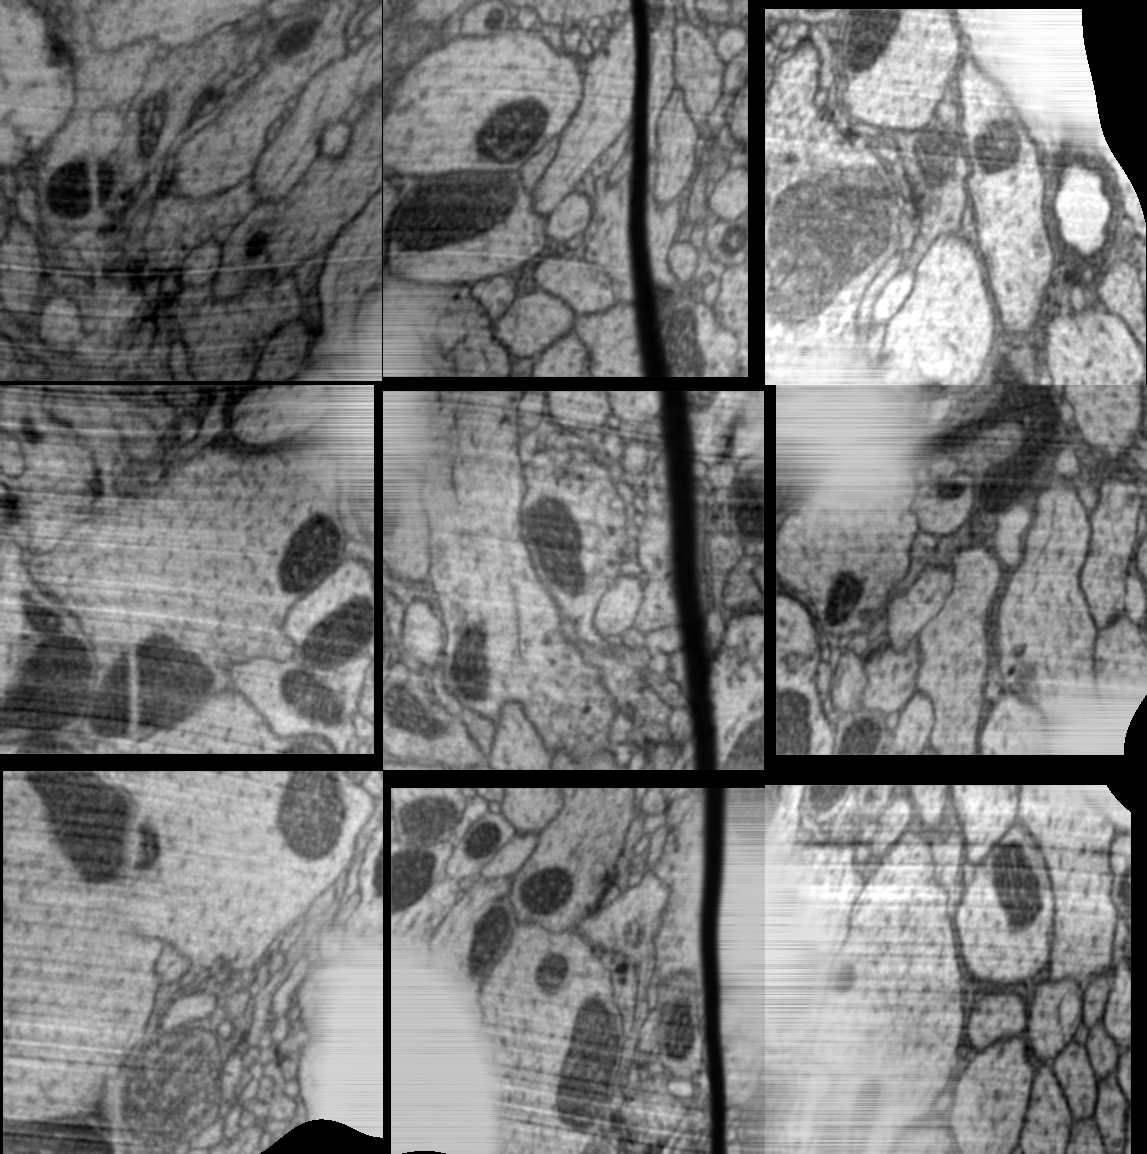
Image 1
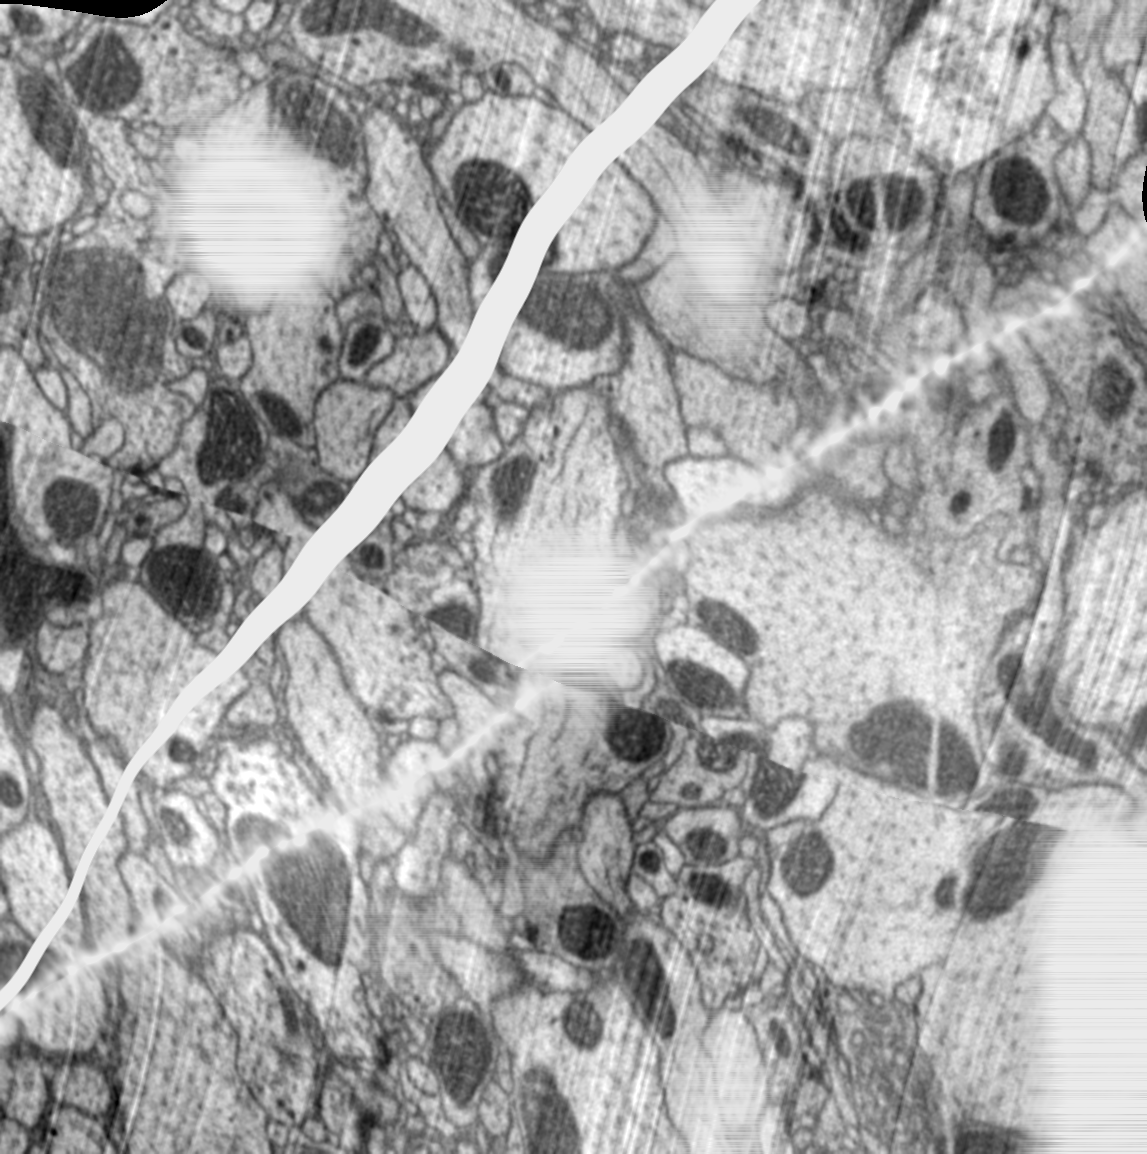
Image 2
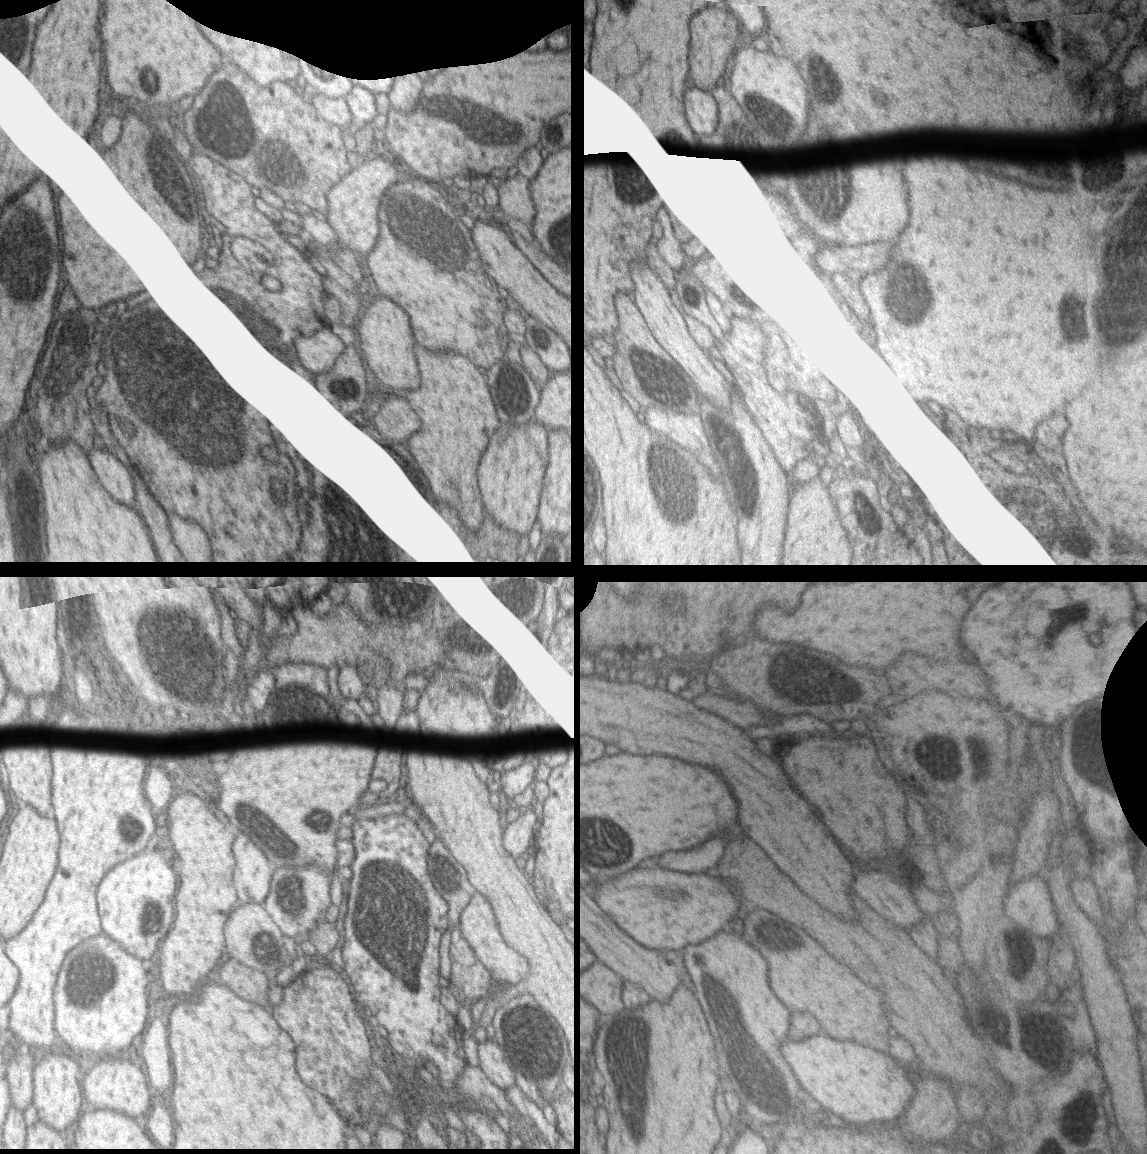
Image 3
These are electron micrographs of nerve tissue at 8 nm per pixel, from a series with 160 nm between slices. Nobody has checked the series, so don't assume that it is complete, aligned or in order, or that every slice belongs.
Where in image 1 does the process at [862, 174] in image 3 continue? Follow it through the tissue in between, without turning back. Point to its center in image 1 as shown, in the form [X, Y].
[294, 701]

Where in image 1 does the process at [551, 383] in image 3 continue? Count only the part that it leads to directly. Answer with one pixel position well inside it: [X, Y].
[587, 290]

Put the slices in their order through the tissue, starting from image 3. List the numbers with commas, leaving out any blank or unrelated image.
3, 2, 1

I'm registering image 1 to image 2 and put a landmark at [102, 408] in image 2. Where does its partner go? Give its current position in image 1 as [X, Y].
[839, 327]

